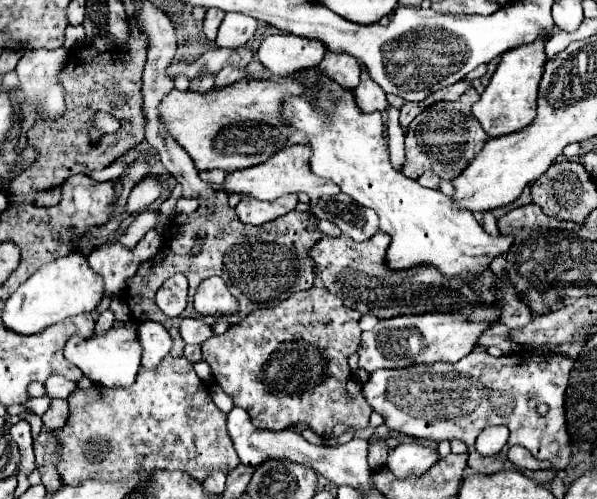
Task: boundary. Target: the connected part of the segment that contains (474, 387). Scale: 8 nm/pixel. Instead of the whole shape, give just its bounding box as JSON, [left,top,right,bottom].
[362,351,574,483]

